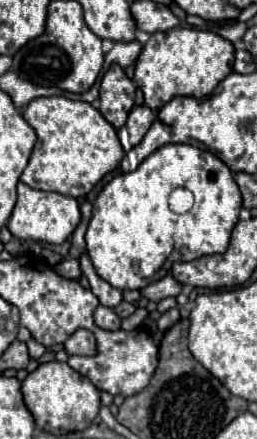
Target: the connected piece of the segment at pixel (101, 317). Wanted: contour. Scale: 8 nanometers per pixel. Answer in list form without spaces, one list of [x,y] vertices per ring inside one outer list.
[[[98,305],[98,309],[94,311],[94,321],[98,327],[108,331],[120,329],[120,317],[110,307],[104,307],[104,305]]]

